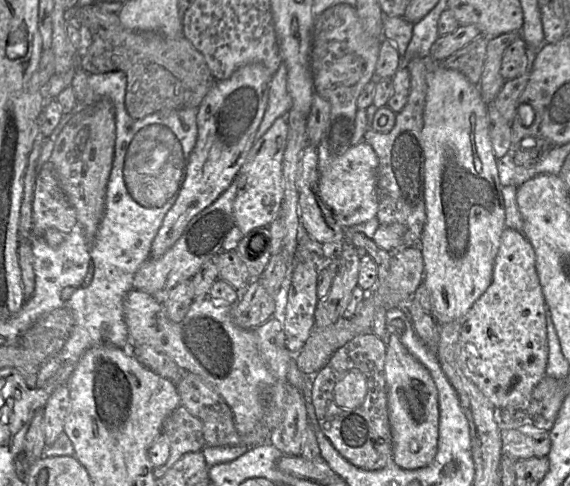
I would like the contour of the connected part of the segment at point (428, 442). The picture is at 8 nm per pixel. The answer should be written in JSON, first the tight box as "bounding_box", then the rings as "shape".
{"bounding_box":[384,335,439,470],"shape":[[[390,335],[385,342],[384,376],[387,410],[391,428],[392,460],[406,470],[429,465],[437,451],[439,411],[435,383],[429,371],[398,340]]]}

